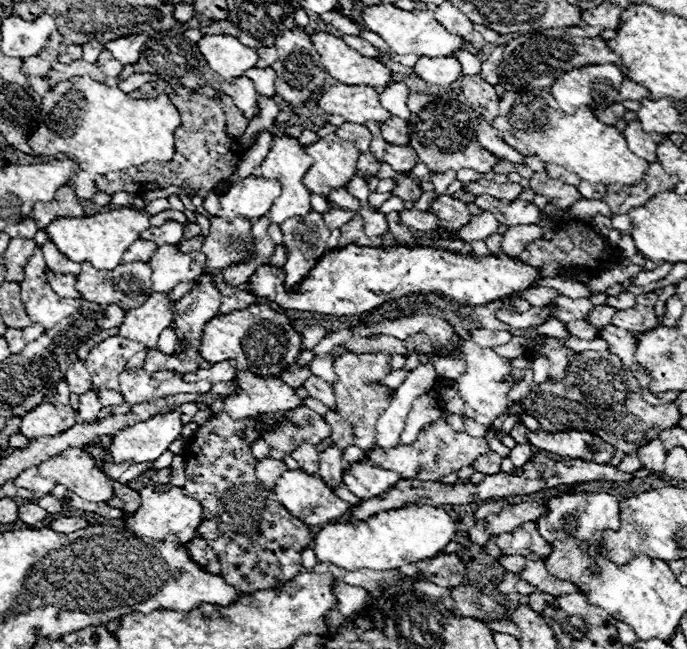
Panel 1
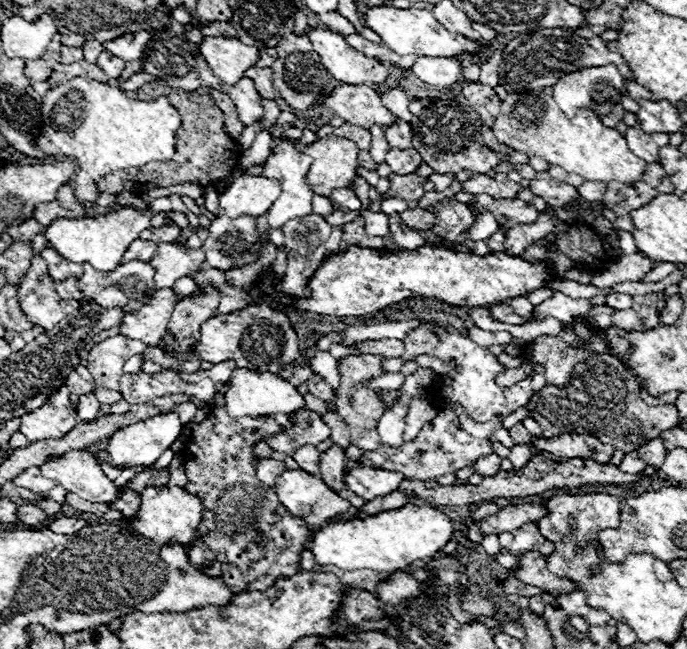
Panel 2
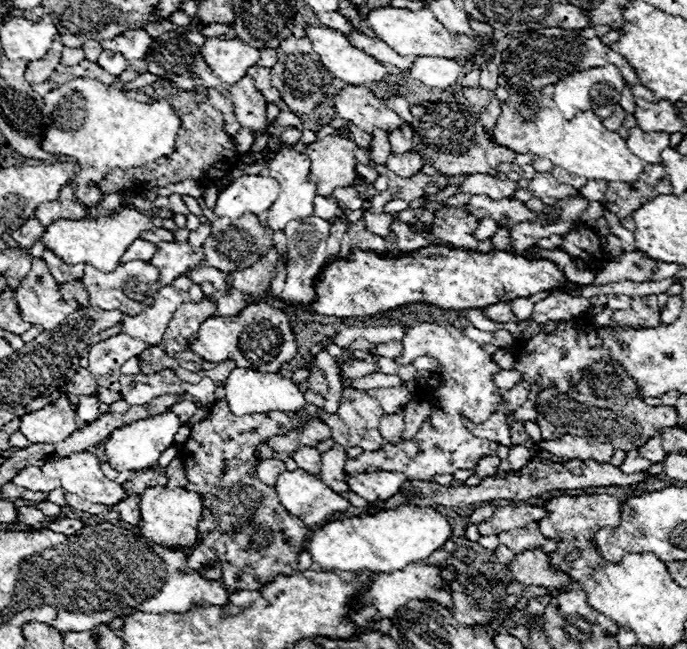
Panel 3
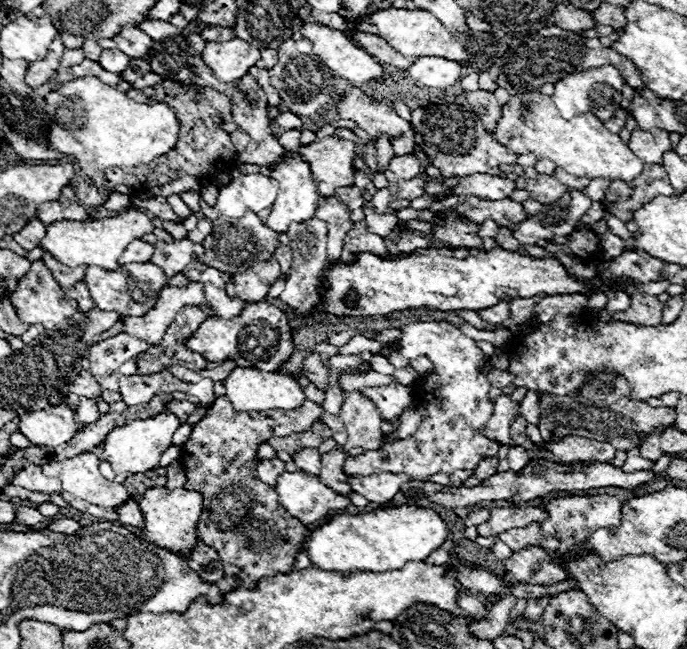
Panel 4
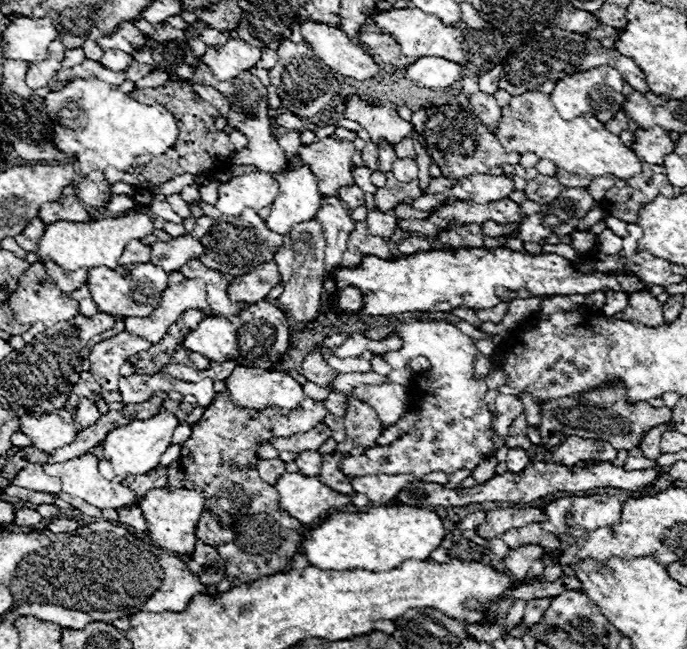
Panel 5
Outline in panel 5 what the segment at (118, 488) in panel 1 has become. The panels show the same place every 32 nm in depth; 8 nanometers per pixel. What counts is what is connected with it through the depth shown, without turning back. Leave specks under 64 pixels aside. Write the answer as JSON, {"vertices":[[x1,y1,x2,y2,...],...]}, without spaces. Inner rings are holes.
{"vertices":[[132,506,132,508,122,508,120,512,120,522,122,524,126,524,126,526,132,526,132,528,136,528,138,532,142,532,142,534,148,534,148,528,146,528,146,522,144,522,144,516,142,516,142,512,140,512,140,508,138,506]]}

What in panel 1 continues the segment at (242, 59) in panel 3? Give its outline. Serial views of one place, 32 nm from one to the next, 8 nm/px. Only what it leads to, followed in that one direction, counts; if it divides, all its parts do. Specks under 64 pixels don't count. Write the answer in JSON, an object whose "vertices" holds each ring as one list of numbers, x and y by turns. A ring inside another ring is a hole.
{"vertices":[[204,36,198,42,198,48,204,54,208,66,228,82,240,78,258,62,256,50,244,46,238,38,232,36]]}

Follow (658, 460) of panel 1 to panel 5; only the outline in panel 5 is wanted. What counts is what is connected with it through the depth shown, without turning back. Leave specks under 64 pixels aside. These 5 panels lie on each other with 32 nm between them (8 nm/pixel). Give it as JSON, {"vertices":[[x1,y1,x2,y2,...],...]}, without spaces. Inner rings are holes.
{"vertices":[[670,424,656,426,656,428,648,430,648,434,644,434,644,440,640,442,640,450,644,452,646,458,656,460,660,456,660,438,662,438,664,430,668,430,668,428,670,428]]}

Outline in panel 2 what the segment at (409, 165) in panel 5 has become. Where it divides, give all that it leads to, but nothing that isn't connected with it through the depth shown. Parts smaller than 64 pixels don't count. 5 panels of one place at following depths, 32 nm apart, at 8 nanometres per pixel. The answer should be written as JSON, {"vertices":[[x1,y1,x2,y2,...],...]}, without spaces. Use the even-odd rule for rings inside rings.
{"vertices":[[414,148,390,150,386,154,386,164,390,166,392,172,396,172,400,176,408,176,408,174,414,174,418,170,418,166,422,164,422,158]]}

